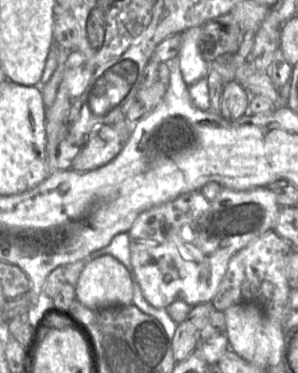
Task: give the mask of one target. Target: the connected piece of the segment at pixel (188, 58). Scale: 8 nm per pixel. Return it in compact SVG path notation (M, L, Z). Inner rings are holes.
M202 26L191 27L181 33L182 44L178 54L180 71L184 82L190 86L207 77L210 69L216 69L218 63L208 63L203 59L198 48Z

